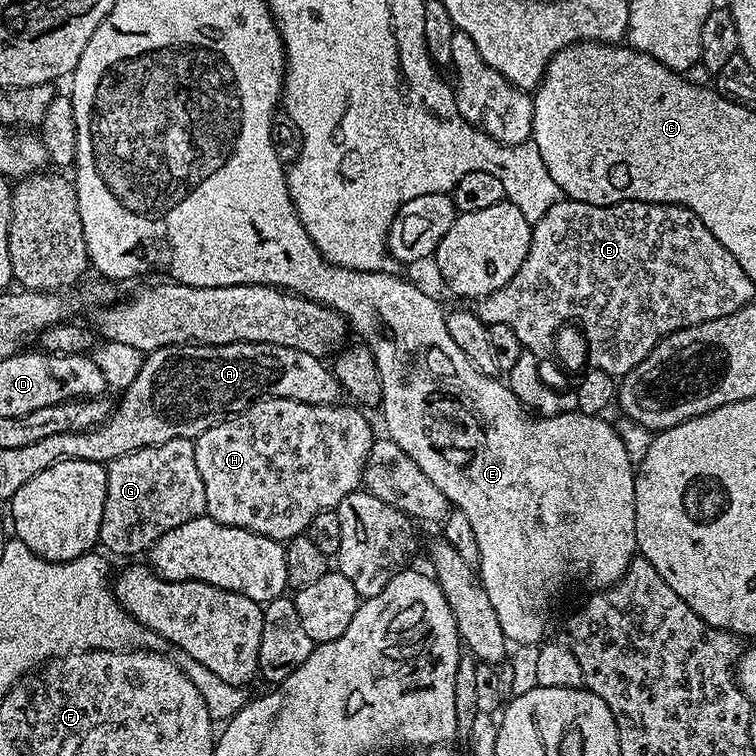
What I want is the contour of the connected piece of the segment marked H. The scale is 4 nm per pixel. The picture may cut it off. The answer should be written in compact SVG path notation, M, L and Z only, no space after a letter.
M268 396L251 404L245 412L210 426L194 440L194 462L198 462L198 474L202 474L202 486L206 486L207 516L231 528L250 530L281 542L305 535L318 514L333 511L346 494L361 487L374 433L371 422L359 411L363 412L344 402L307 404Z

